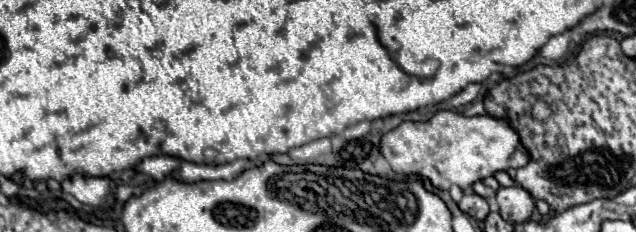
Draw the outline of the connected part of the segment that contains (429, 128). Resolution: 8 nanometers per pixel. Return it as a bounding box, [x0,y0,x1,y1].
[380,110,528,190]

